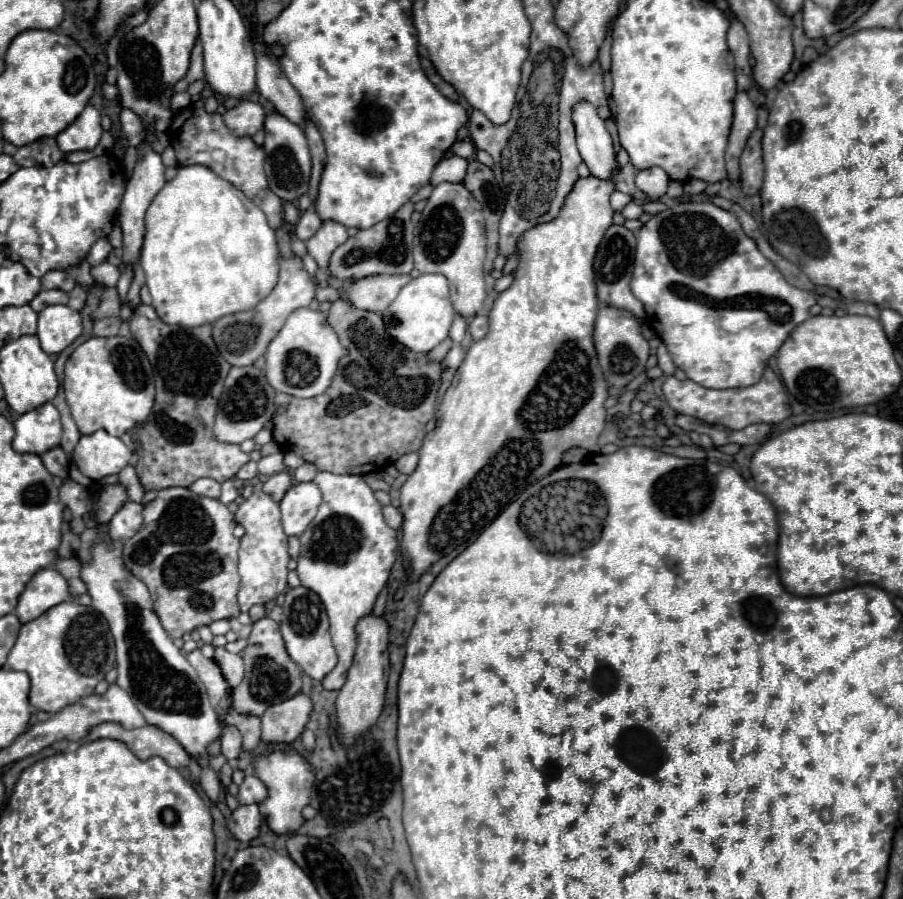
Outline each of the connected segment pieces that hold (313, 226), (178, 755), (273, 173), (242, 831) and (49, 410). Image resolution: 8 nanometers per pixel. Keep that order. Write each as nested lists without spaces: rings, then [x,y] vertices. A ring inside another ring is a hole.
[[[309,208],[307,212],[301,214],[299,222],[295,224],[295,234],[297,234],[297,238],[301,238],[301,240],[309,240],[311,236],[315,236],[315,232],[321,228],[321,224],[323,224],[323,222],[321,222],[319,216],[315,214],[315,210]]]
[[[105,722],[105,724],[99,724],[97,728],[93,728],[89,734],[89,740],[99,740],[99,738],[111,738],[111,740],[119,740],[119,742],[127,744],[129,750],[141,760],[159,756],[173,768],[183,768],[191,762],[191,756],[185,752],[185,748],[181,748],[181,744],[177,744],[177,740],[173,740],[173,736],[169,736],[167,732],[163,732],[157,726],[125,730],[119,724]]]
[[[269,112],[265,116],[265,174],[269,180],[271,192],[275,192],[285,202],[295,202],[299,196],[309,192],[309,174],[311,174],[311,158],[307,148],[307,138],[299,124],[293,124],[279,112]]]
[[[251,804],[251,806],[239,806],[233,814],[231,814],[231,820],[229,820],[229,830],[231,834],[241,840],[241,842],[251,842],[253,838],[259,836],[259,828],[261,828],[261,822],[263,822],[263,816],[259,812],[259,806],[257,804]]]
[[[47,402],[41,408],[21,414],[15,420],[15,432],[17,432],[13,438],[15,452],[43,454],[59,446],[63,430],[57,408],[51,402]]]

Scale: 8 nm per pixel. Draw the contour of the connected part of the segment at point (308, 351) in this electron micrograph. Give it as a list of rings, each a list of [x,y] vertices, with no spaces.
[[[299,308],[287,318],[281,332],[271,340],[265,352],[265,376],[275,392],[285,392],[297,398],[319,396],[329,388],[343,354],[345,348],[327,324],[325,314],[311,308]]]

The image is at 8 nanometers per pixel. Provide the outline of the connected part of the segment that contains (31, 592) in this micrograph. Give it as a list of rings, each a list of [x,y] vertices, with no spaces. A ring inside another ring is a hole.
[[[43,568],[25,586],[23,594],[19,596],[15,614],[21,620],[21,624],[25,624],[41,616],[41,612],[47,612],[49,608],[65,602],[67,598],[69,598],[67,580],[55,568]]]

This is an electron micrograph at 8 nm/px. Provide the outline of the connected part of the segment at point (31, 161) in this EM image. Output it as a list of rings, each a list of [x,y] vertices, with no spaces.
[[[41,138],[27,146],[21,146],[13,156],[19,166],[39,166],[39,164],[57,164],[65,158],[65,154],[57,148],[55,138]]]

